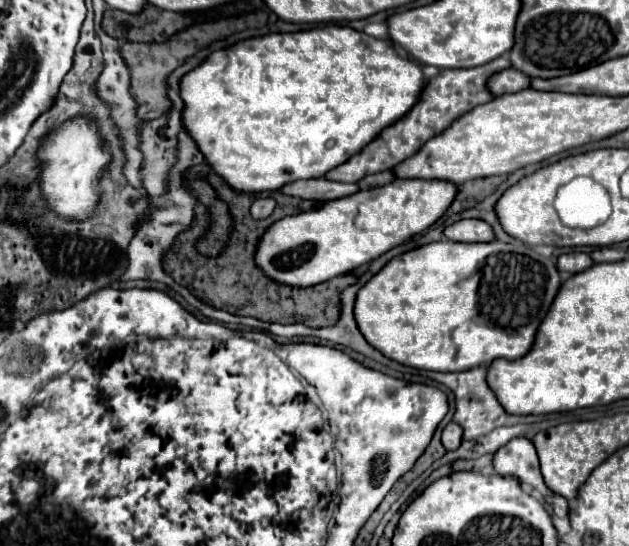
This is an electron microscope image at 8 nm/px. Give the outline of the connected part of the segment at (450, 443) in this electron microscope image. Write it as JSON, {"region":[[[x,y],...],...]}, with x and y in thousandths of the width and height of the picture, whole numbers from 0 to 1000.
{"region":[[[714,773],[714,777],[707,780],[707,788],[704,788],[701,806],[704,806],[707,824],[727,824],[727,817],[730,817],[733,806],[736,806],[736,784],[733,784],[730,777],[723,777],[723,773]]]}

